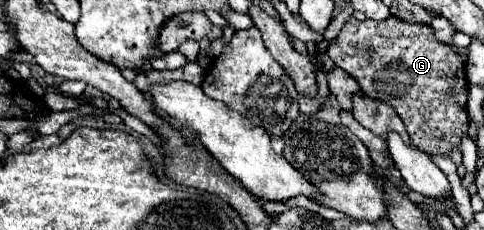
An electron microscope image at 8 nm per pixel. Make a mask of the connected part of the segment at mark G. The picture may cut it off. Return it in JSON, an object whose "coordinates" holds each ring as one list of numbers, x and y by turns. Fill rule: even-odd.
{"coordinates":[[350,17,340,35,328,47,328,57,358,81,366,97,390,105,400,115,414,147,428,155,444,157,450,157,452,149,460,147,462,137,468,131,468,81,464,75,466,59,458,53,456,47,436,41,432,27,412,25,398,17,388,17,386,21,356,21]]}

